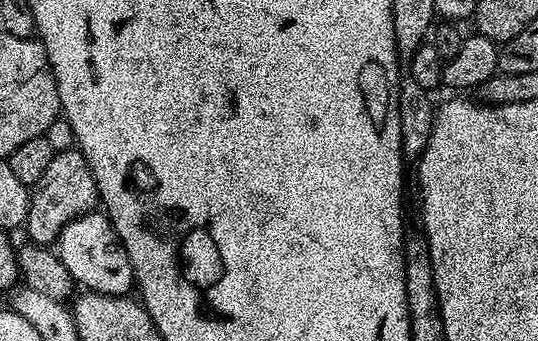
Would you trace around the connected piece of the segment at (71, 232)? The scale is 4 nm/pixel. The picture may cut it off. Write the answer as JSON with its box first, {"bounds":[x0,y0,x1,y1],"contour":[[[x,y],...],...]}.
{"bounds":[55,210,134,296],"contour":[[[94,210],[72,220],[62,230],[55,248],[63,266],[67,266],[71,278],[82,289],[104,296],[129,296],[134,291],[133,267],[127,258],[127,250],[122,246],[121,239],[115,234],[113,224],[104,211]]]}

